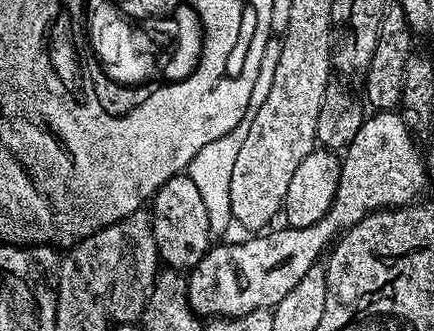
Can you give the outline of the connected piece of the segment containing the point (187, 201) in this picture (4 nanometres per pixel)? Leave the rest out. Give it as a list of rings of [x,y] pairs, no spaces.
[[[188,172],[176,174],[174,178],[167,180],[167,184],[157,189],[157,193],[151,199],[152,206],[151,214],[155,219],[157,248],[164,265],[179,272],[192,271],[215,244],[213,238],[215,219],[199,184]]]

